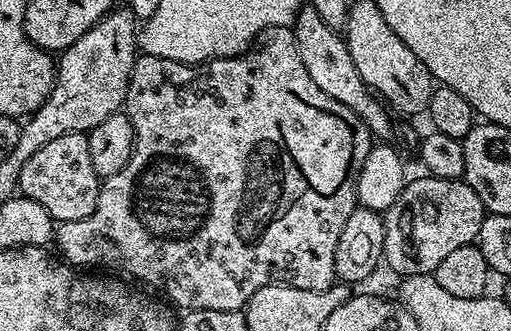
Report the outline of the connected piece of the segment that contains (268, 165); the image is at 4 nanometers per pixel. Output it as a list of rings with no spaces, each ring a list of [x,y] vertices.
[[[277,26],[260,32],[254,39],[252,48],[234,58],[211,58],[209,62],[195,64],[177,62],[165,53],[139,53],[128,80],[124,112],[129,116],[134,129],[134,150],[128,164],[124,164],[124,168],[120,168],[116,176],[105,179],[99,185],[96,208],[92,208],[92,212],[84,216],[84,220],[57,223],[57,253],[69,265],[75,268],[107,266],[110,269],[107,271],[119,275],[131,274],[132,277],[163,290],[167,294],[165,297],[175,307],[182,306],[183,311],[242,310],[253,294],[271,283],[305,290],[326,290],[335,285],[336,244],[340,244],[340,232],[344,232],[348,216],[352,216],[358,206],[356,184],[360,168],[364,168],[364,160],[372,145],[372,135],[360,116],[352,112],[352,108],[328,96],[328,92],[322,91],[312,80],[312,76],[308,76],[308,71],[300,61],[300,52],[296,52],[296,36],[291,27]]]

